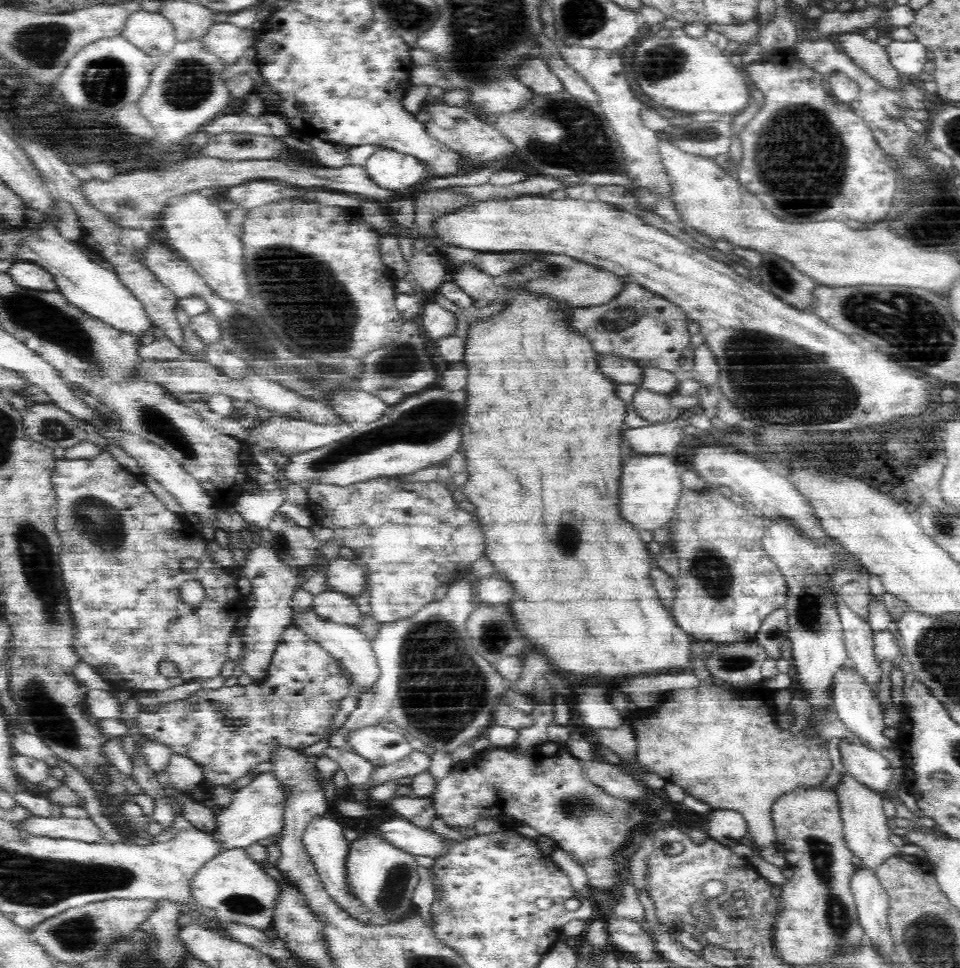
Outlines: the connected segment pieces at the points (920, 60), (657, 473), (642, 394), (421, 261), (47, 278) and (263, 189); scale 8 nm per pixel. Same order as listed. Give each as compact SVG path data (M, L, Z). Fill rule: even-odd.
M894 40L886 46L889 61L903 77L916 78L924 70L927 48L918 40Z
M624 453L617 496L620 514L640 530L654 531L666 527L675 514L682 493L680 473L680 464L676 464L674 458Z
M638 386L632 398L632 406L642 419L652 423L670 420L670 414L674 408L672 408L668 392Z
M414 248L409 265L416 281L430 293L435 293L440 284L450 278L446 272L446 263L440 253L430 254Z
M14 261L5 270L14 284L27 290L38 292L56 292L55 278L40 265L30 261Z
M262 178L262 180L246 180L242 184L230 186L230 196L238 206L251 210L267 202L304 198L304 187L280 179Z

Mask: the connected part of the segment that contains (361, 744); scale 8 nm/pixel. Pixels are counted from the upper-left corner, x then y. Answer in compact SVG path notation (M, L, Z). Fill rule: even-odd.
M380 724L360 728L350 736L348 745L356 753L371 760L377 767L404 760L412 750L404 735L390 731Z

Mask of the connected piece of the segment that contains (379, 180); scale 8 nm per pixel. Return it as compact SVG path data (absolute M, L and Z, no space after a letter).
M394 148L379 149L366 159L363 167L374 184L388 191L408 188L432 175L428 161Z

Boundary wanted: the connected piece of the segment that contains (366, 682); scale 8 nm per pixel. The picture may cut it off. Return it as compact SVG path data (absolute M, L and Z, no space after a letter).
M313 611L293 614L291 624L304 627L305 632L311 634L314 640L318 641L324 649L341 662L351 680L350 693L359 696L364 692L372 692L378 686L382 671L372 648L373 640L370 640L358 627L320 620Z

